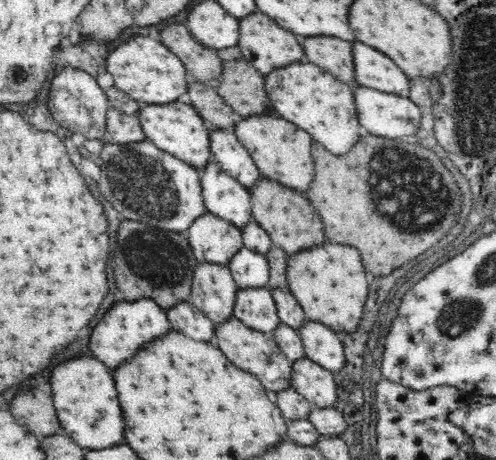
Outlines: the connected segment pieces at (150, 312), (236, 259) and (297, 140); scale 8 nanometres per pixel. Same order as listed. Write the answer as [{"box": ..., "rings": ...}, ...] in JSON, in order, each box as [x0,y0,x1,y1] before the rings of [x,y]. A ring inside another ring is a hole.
[{"box":[90,299,170,368],"rings":[[[152,299],[118,302],[94,326],[94,330],[90,334],[90,350],[92,350],[94,358],[101,362],[108,362],[110,368],[116,368],[126,358],[134,356],[140,348],[144,348],[144,344],[148,344],[152,338],[164,336],[168,332],[170,332],[170,321],[166,316],[166,310],[158,306]]]},{"box":[227,246,268,288],"rings":[[[243,246],[230,258],[227,265],[238,288],[267,287],[268,261],[261,253]]]},{"box":[230,112,314,192],"rings":[[[271,112],[238,118],[230,131],[238,138],[242,147],[250,153],[262,176],[276,180],[299,192],[306,191],[310,182],[314,180],[314,161],[310,155],[314,142],[312,136],[284,117]]]}]

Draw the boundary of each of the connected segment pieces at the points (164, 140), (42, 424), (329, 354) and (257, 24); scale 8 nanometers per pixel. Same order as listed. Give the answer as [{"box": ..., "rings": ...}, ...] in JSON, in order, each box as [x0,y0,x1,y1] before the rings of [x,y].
[{"box":[136,99,213,169],"rings":[[[184,99],[168,104],[145,104],[136,112],[144,138],[150,139],[158,149],[186,161],[186,164],[201,169],[213,161],[210,153],[209,128],[192,105]]]},{"box":[10,390,64,437],"rings":[[[40,390],[20,392],[10,402],[10,412],[34,435],[40,434],[45,437],[64,432],[56,420],[52,397],[46,392],[40,392]]]},{"box":[296,320,344,371],"rings":[[[304,320],[296,328],[304,356],[329,371],[339,371],[344,366],[344,348],[334,330],[314,321]]]},{"box":[237,12,308,75],"rings":[[[260,12],[240,19],[238,33],[240,36],[238,36],[237,45],[242,53],[242,59],[256,67],[263,75],[274,68],[288,66],[290,62],[308,62],[308,58],[302,52],[302,46],[294,38],[294,34],[280,28],[276,22],[272,22],[268,16],[264,16]]]}]

